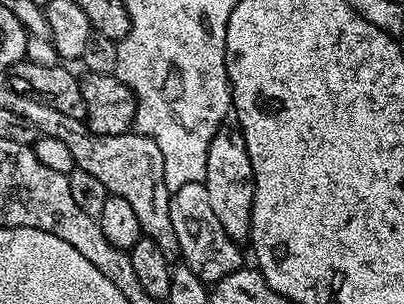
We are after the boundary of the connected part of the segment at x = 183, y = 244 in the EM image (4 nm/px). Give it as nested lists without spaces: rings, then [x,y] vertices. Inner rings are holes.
[[[201,181],[184,183],[184,187],[173,190],[170,194],[170,214],[172,231],[176,231],[176,243],[181,264],[189,267],[192,275],[200,280],[213,283],[232,275],[232,271],[243,268],[242,253],[239,242],[232,240],[228,231],[220,227],[216,214],[208,200],[208,191]]]

